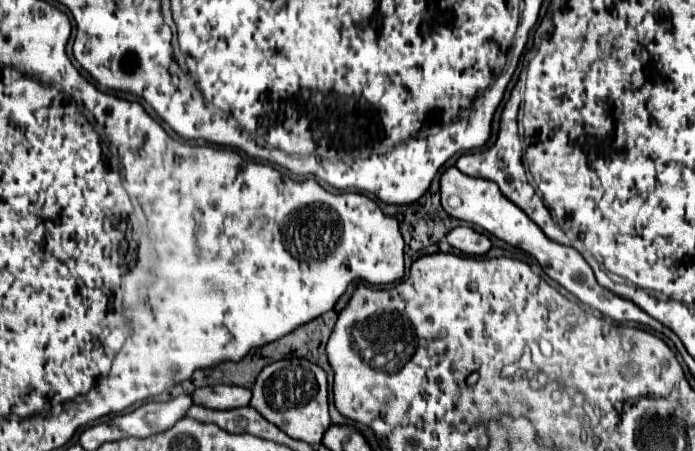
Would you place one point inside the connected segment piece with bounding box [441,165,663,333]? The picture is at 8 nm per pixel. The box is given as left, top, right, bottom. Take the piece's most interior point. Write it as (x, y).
(478, 201)

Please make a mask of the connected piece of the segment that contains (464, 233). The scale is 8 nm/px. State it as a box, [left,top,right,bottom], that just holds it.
[447,227,491,255]

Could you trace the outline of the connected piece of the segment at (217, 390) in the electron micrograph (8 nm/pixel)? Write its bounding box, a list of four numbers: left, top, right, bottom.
[191,385,251,411]

